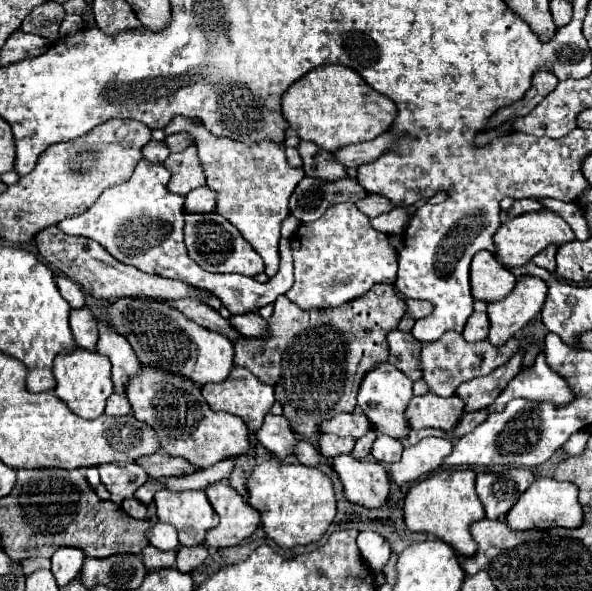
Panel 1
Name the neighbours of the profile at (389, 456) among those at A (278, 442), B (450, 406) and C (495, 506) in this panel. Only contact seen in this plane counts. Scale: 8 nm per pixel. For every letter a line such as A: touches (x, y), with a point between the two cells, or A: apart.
A: apart
B: apart
C: apart

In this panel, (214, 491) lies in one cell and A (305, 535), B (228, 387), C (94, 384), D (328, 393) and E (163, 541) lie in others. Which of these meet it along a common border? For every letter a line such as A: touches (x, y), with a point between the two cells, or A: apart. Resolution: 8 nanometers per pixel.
A: touches (255, 510)
B: apart
C: apart
D: apart
E: apart

